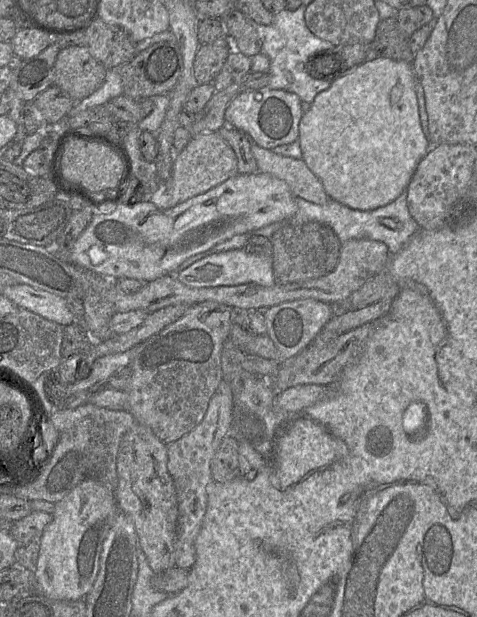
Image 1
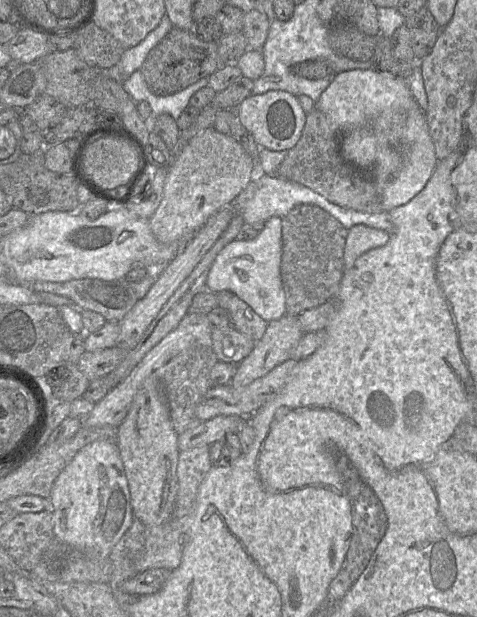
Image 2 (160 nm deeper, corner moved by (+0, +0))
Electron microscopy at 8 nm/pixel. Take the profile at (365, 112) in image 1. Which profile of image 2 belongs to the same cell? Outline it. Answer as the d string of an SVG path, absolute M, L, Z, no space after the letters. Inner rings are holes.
M376 69L344 71L333 75L329 87L315 103L315 108L335 124L343 160L353 171L373 182L381 210L385 212L416 196L426 186L438 162L426 113L414 98L407 80Z

